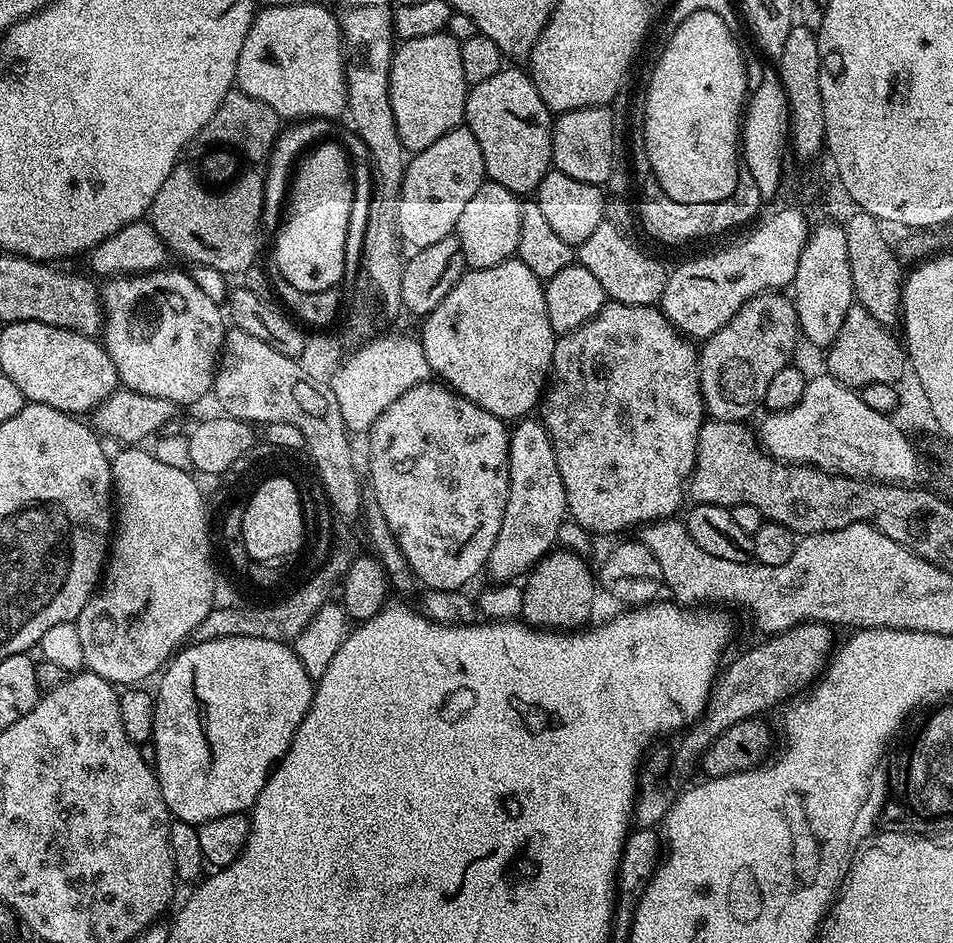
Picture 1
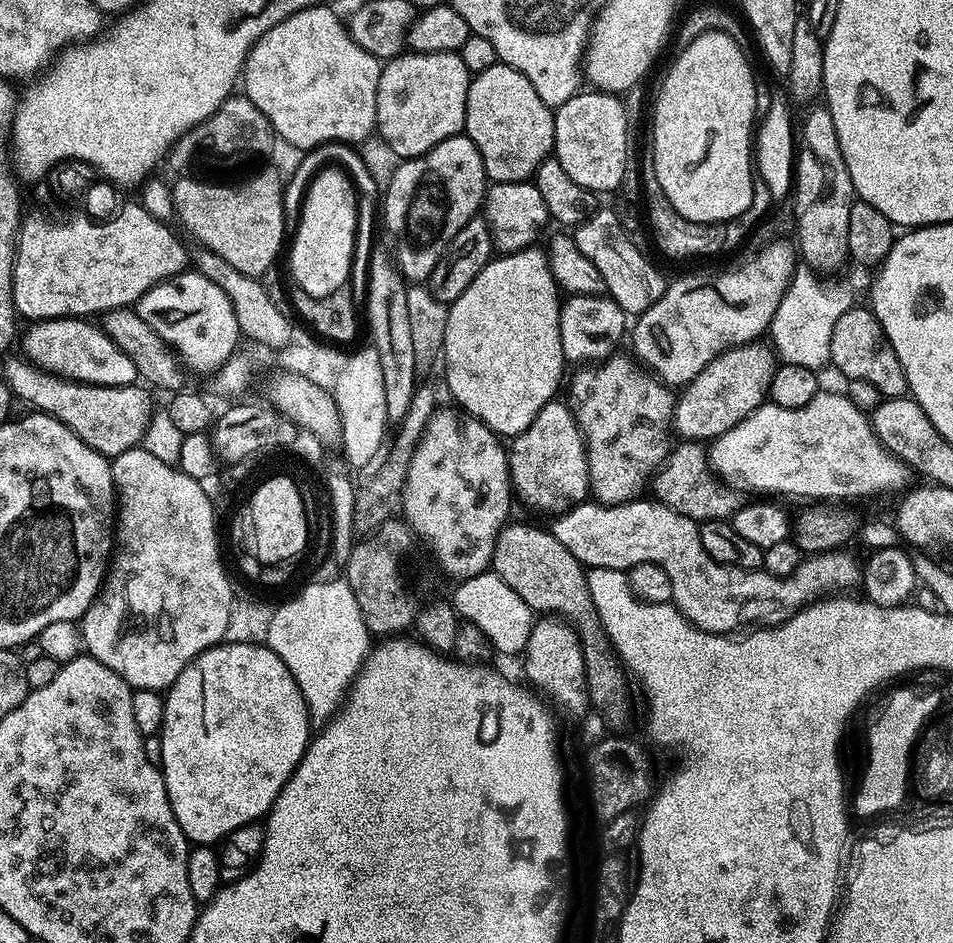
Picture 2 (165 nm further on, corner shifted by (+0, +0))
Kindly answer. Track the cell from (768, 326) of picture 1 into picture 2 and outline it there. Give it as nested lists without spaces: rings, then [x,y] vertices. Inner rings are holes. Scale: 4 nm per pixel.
[[[753,342],[743,344],[740,348],[731,348],[723,352],[714,362],[710,362],[697,374],[689,384],[683,385],[684,392],[675,401],[672,410],[672,428],[680,435],[679,439],[684,442],[712,442],[716,437],[726,434],[736,423],[742,422],[756,408],[765,403],[768,387],[772,381],[774,371],[773,351],[763,343]]]

